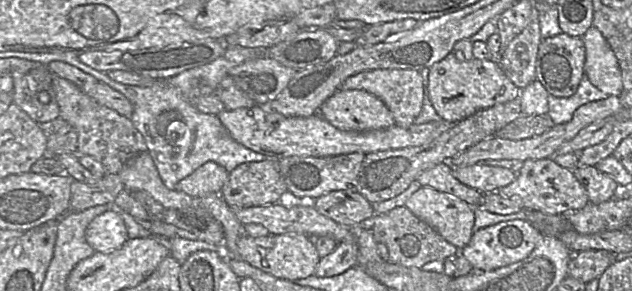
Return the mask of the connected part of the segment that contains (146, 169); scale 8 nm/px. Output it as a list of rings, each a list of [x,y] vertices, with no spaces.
[[[148,151],[138,154],[127,162],[117,175],[124,184],[125,190],[147,192],[165,209],[201,207],[201,198],[170,190],[164,185]]]

